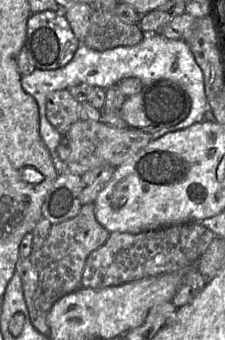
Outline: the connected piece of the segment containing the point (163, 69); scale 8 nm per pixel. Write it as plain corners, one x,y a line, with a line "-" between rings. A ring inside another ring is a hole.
144,33
143,40
137,45
118,46
105,51
96,51
80,43
74,57
64,67
52,70
36,68
31,74
24,75
21,78
23,90
30,94
38,104
40,137
54,159
58,158
56,149
60,143
61,134
52,126
46,116
48,94
79,84
107,89
118,84
120,80
129,77
140,79
144,86
162,79
173,81
185,90
190,99
190,111
187,117
176,125
149,133
152,140
158,139
169,132
185,129
205,119
208,102
205,96
204,77
187,42
169,39
159,33

